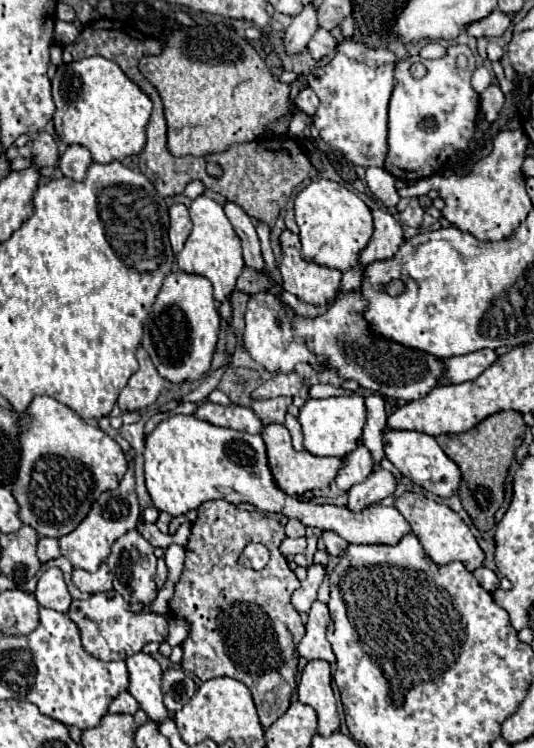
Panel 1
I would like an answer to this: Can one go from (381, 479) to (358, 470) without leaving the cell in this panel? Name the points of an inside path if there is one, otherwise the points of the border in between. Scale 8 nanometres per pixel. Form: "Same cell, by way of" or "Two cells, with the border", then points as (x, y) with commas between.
Two cells, with the border (348, 493), (348, 490), (352, 486), (354, 486), (354, 484), (358, 484), (358, 482), (363, 482), (372, 473), (372, 470), (374, 470), (375, 465)

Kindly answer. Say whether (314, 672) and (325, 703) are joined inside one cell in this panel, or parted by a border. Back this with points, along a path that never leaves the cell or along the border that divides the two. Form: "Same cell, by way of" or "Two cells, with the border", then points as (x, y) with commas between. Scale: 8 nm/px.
Same cell, by way of (319, 689)

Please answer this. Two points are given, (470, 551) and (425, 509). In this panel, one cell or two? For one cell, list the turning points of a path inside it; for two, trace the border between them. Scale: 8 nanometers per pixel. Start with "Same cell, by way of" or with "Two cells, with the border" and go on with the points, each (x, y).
Same cell, by way of (446, 532)

